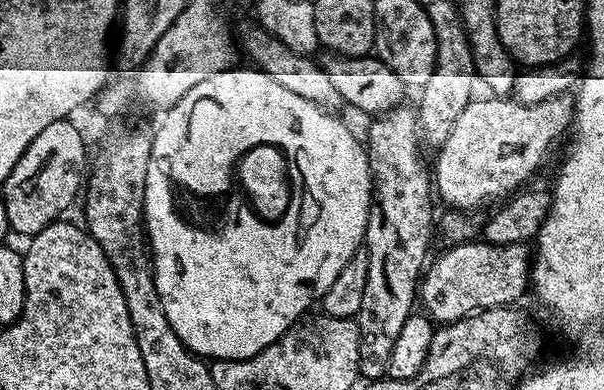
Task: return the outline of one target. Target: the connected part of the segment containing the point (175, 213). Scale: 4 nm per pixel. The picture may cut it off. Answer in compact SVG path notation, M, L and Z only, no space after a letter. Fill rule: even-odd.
M231 67L220 71L216 75L208 75L208 79L196 83L188 95L179 97L172 108L165 110L161 114L162 122L152 133L150 143L150 158L148 159L148 175L146 176L146 186L144 187L144 207L142 208L142 219L146 231L148 248L154 266L154 282L156 283L156 295L160 297L160 303L164 307L164 315L168 315L168 323L172 331L191 351L197 353L203 359L213 359L214 361L243 361L268 347L280 335L284 335L290 330L291 325L299 320L307 312L310 304L317 302L336 283L336 275L345 265L351 264L355 260L354 252L359 252L364 241L364 222L370 214L370 195L374 192L374 179L370 175L370 164L366 158L366 151L361 140L358 141L350 134L350 129L333 112L321 109L316 103L288 91L288 87L280 87L280 83L272 80L267 73L262 72L257 67L250 69L238 69ZM254 141L278 141L290 157L294 157L294 209L290 209L290 217L278 225L278 229L266 229L266 225L258 225L246 209L238 213L234 209L234 201L230 197L214 197L218 205L210 205L210 209L218 209L210 221L218 221L218 233L210 233L210 237L222 237L222 241L202 241L206 233L202 233L202 225L186 225L186 189L194 189L194 193L222 193L226 189L226 173L230 173L230 161L234 161L234 153L238 149L246 149L246 145L254 145Z

